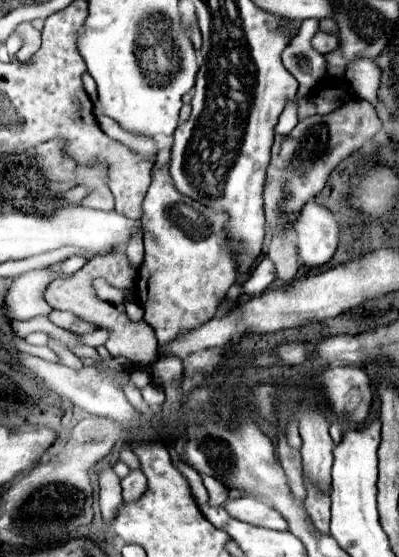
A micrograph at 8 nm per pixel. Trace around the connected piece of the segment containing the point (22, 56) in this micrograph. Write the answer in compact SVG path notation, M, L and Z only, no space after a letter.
M22 22L22 24L18 24L16 32L18 32L20 38L22 38L22 48L18 50L16 60L24 62L24 60L28 60L28 58L40 48L40 32L38 32L30 22Z

